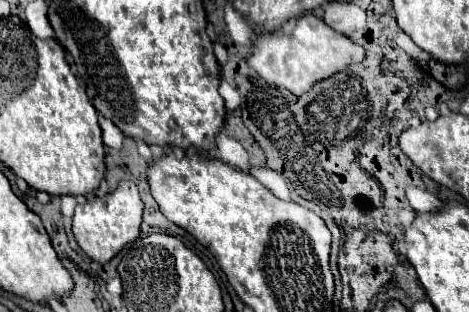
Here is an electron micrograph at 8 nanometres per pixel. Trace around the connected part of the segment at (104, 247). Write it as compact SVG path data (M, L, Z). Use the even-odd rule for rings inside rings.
M120 182L118 190L106 196L98 196L94 200L88 200L86 204L78 204L72 220L72 232L78 242L78 246L96 260L98 264L110 262L126 244L138 238L140 234L140 222L142 222L142 200L138 194L138 188L134 182Z

